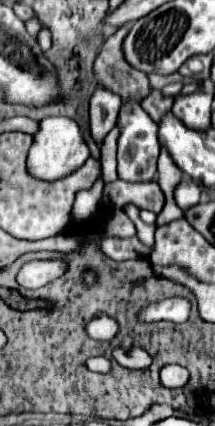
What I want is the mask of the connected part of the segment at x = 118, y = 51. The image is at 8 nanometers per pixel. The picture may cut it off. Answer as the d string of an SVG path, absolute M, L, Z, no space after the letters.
M120 28L104 42L94 62L94 76L98 80L98 86L118 94L122 102L128 102L128 98L136 98L136 102L142 102L144 94L148 94L150 90L150 84L144 72L134 70L124 60L122 40L126 32L126 28Z

